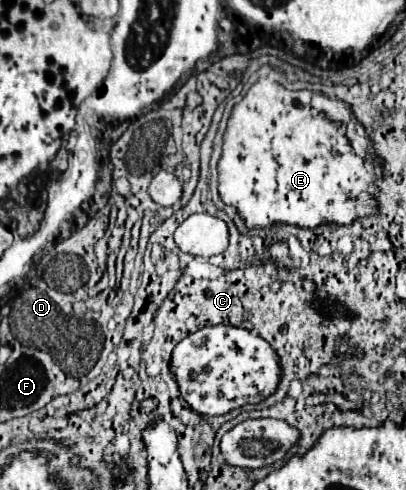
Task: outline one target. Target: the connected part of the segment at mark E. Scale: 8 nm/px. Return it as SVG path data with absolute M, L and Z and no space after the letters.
M262 77L232 111L224 133L224 151L218 163L218 191L224 203L238 209L248 227L268 227L280 221L314 229L322 223L348 225L356 217L376 213L374 195L378 191L376 181L380 177L380 167L354 153L344 137L344 125L330 123L322 113L312 111L310 95L312 91L288 91L276 81Z

